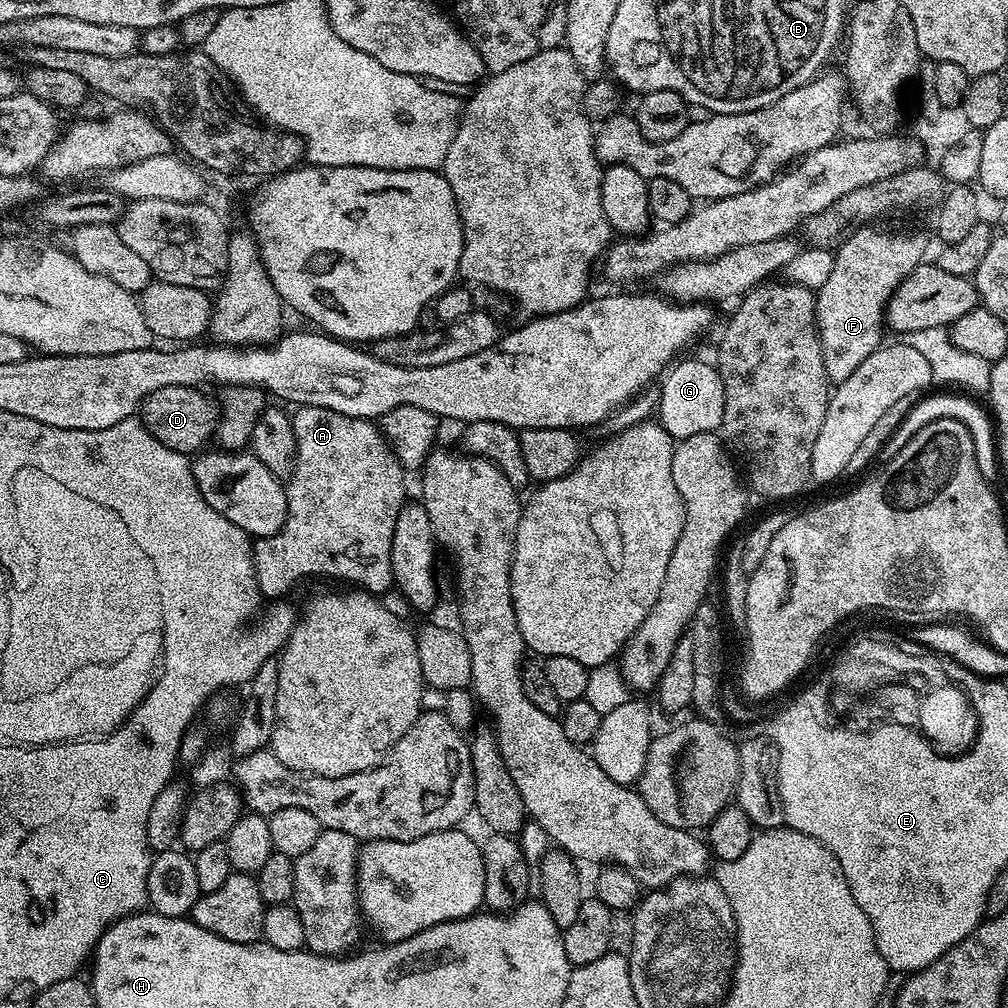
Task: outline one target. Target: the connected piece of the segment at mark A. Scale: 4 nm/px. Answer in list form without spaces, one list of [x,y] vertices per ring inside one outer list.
[[[303,406],[297,407],[295,411],[291,413],[292,425],[294,426],[294,438],[296,439],[296,465],[292,471],[292,476],[286,482],[286,491],[288,494],[288,517],[284,523],[284,528],[278,530],[278,534],[273,536],[261,536],[252,545],[252,561],[254,562],[254,570],[256,571],[256,584],[260,587],[261,597],[268,598],[268,596],[280,596],[276,598],[284,598],[284,595],[295,586],[299,580],[304,580],[307,576],[337,576],[340,580],[349,580],[349,585],[355,586],[357,589],[363,590],[369,594],[381,594],[389,587],[393,587],[394,581],[392,579],[392,563],[390,562],[390,546],[394,542],[394,522],[398,522],[398,514],[406,503],[406,497],[404,497],[404,477],[406,477],[406,471],[403,465],[400,464],[399,458],[395,455],[391,445],[385,439],[381,429],[377,427],[373,421],[370,420],[355,420],[353,416],[347,416],[346,414],[338,414],[334,410],[326,410],[325,408],[305,408]]]

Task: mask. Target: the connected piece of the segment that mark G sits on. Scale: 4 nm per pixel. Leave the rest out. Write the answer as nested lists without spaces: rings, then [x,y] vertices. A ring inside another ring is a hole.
[[[700,360],[677,361],[663,377],[658,402],[658,422],[674,440],[717,431],[723,420],[724,392],[721,376],[713,363]]]

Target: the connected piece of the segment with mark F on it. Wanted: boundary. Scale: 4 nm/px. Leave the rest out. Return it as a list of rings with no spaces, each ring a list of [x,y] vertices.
[[[860,226],[844,237],[844,243],[835,249],[834,270],[830,270],[830,278],[815,289],[816,328],[820,335],[822,361],[829,381],[833,385],[841,384],[874,350],[881,347],[886,333],[886,309],[888,300],[898,290],[898,286],[912,273],[917,266],[925,263],[924,236],[920,232],[883,232],[878,226]]]

